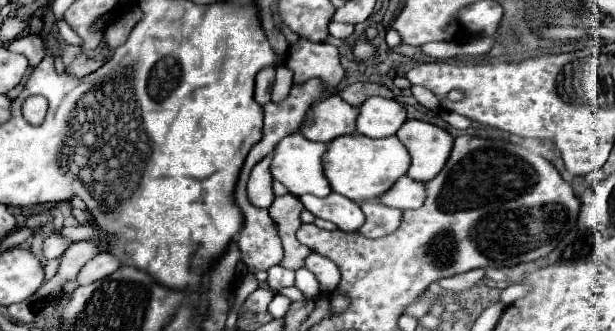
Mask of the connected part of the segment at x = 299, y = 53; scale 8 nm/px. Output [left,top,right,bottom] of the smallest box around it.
[284,37,344,91]

